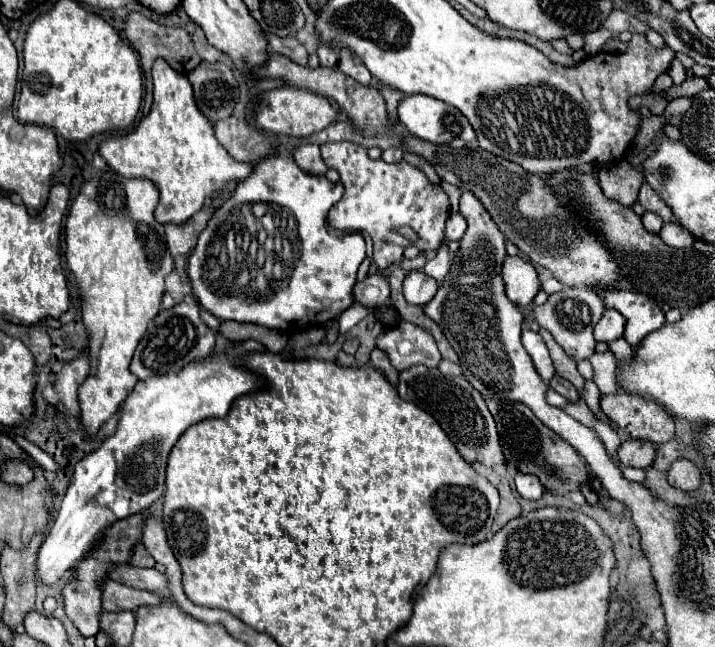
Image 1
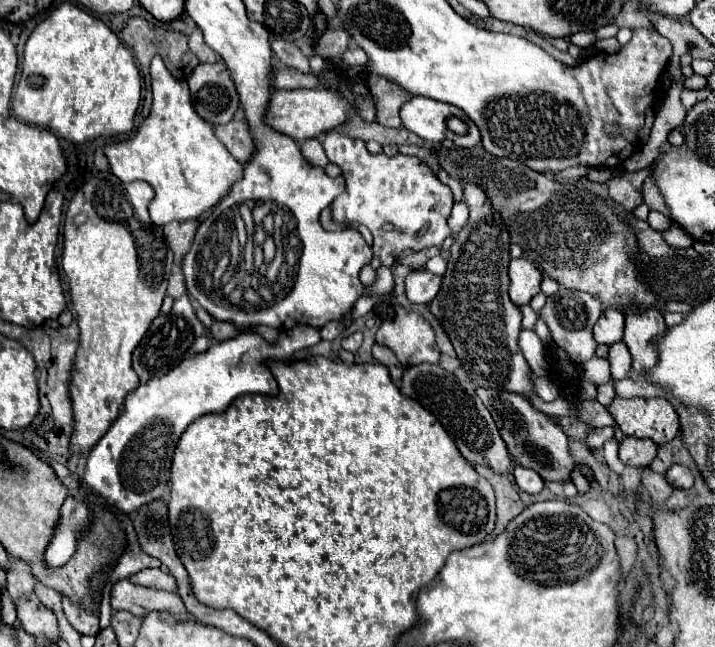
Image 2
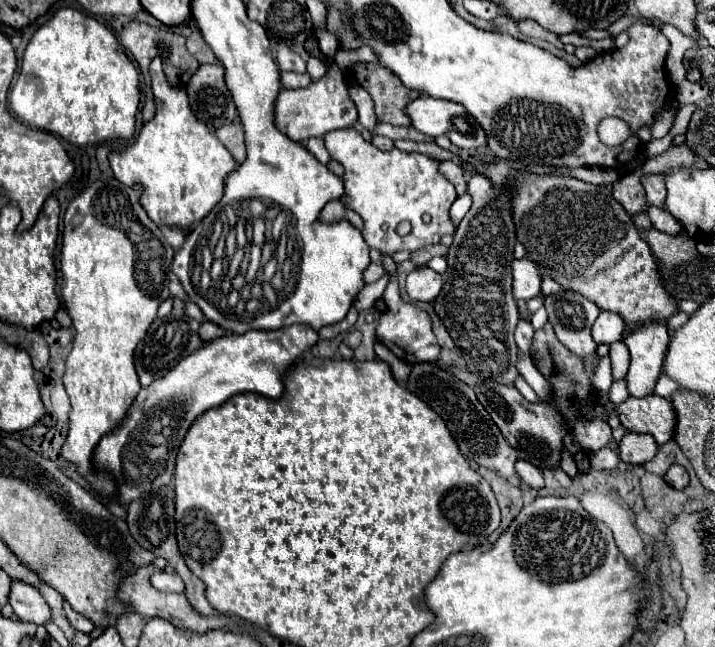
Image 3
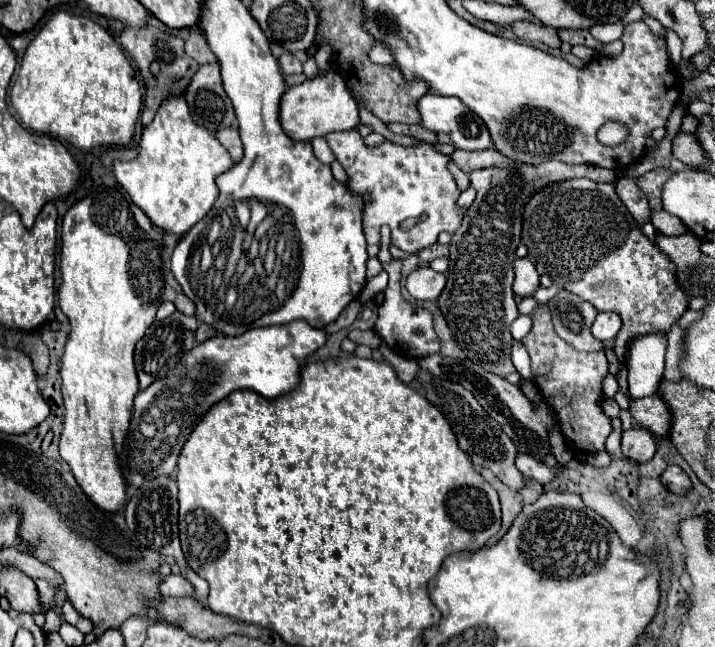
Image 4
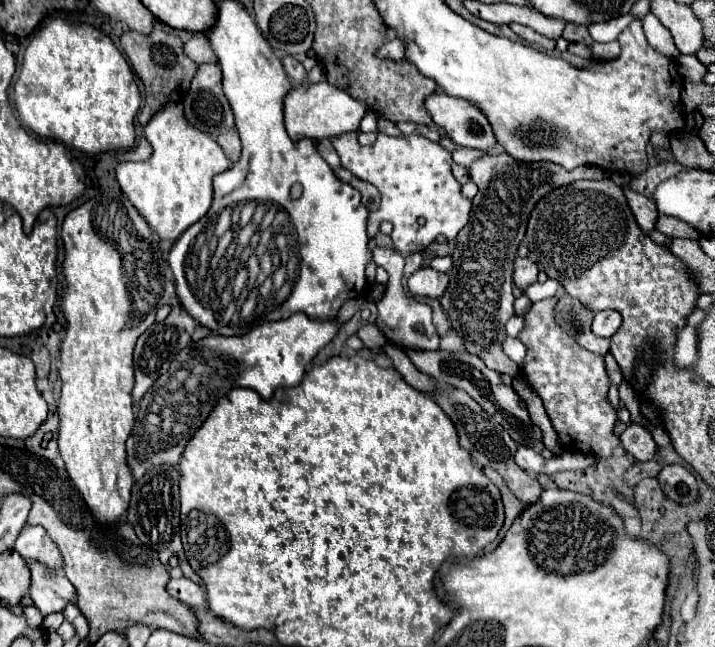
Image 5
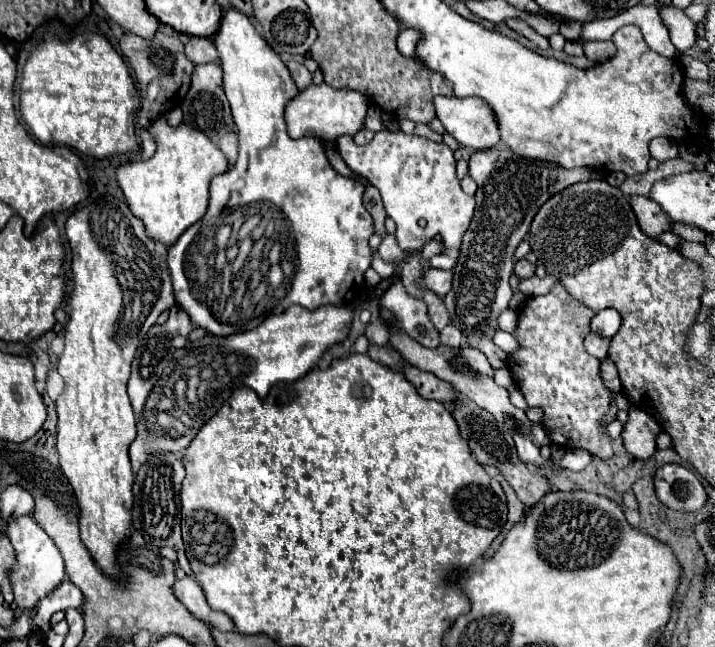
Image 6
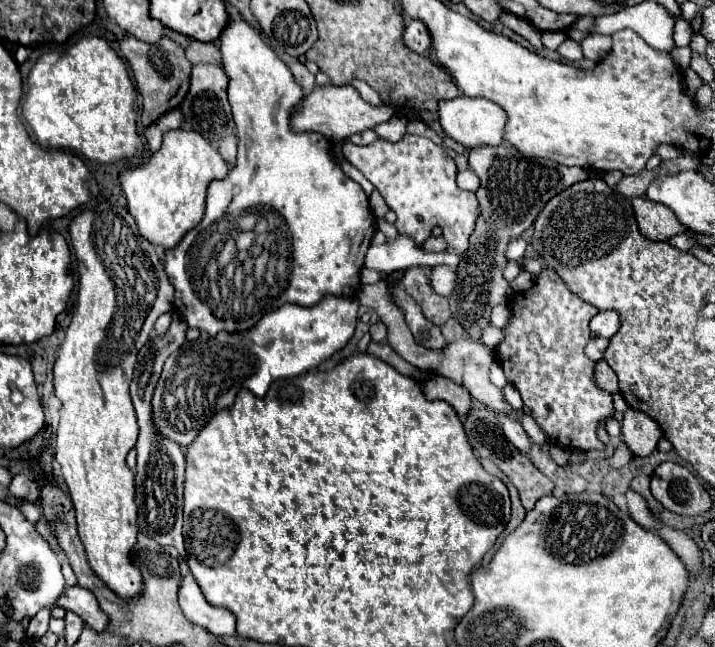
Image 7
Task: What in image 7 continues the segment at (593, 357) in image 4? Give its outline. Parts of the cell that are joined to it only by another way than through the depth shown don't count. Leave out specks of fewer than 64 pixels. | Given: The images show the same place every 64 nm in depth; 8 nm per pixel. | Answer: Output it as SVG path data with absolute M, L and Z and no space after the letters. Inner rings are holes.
M544 268L538 276L538 282L528 292L518 292L510 298L512 308L512 320L504 328L506 342L496 348L496 358L500 360L504 374L510 384L518 388L522 394L524 406L532 410L532 418L540 424L540 428L546 432L550 442L564 446L568 450L606 450L606 444L598 440L596 428L598 422L604 418L610 418L614 414L612 408L612 394L606 390L600 390L594 382L594 360L588 360L584 354L584 346L590 338L588 322L596 316L596 308L586 304L582 298L578 298L574 292L568 290L568 286L560 280L560 276Z

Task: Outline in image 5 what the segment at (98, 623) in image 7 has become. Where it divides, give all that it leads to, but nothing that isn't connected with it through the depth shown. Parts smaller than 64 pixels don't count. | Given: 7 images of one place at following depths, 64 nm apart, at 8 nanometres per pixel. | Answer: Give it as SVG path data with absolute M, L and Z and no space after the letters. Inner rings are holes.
M28 562L32 572L32 602L42 612L42 616L52 612L62 612L68 602L74 602L74 586L62 572L48 572L44 564Z

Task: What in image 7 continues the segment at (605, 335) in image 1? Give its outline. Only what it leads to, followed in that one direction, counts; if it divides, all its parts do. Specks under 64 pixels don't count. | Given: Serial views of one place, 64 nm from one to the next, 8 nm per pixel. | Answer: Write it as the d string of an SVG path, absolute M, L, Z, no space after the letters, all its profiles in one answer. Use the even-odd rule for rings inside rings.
M614 310L598 312L590 320L590 332L592 336L602 336L602 338L612 338L620 328L620 316Z

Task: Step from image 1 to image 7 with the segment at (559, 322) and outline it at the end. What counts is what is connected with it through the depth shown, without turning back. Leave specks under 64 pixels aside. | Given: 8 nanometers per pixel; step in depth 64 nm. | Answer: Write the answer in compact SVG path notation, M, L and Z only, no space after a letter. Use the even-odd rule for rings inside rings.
M592 336L592 338L588 340L588 344L586 344L586 356L588 356L590 360L598 362L598 360L604 358L606 348L608 348L608 340L606 340L606 338L594 338L594 336Z

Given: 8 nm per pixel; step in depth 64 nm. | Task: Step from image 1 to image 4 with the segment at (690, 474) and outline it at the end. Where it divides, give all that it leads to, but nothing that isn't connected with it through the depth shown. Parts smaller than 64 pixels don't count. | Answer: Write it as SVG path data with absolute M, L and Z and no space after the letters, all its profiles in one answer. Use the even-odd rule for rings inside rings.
M668 466L660 476L660 480L674 494L686 494L690 488L690 478L680 466Z

